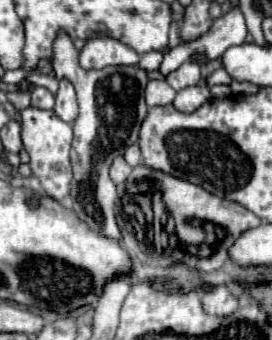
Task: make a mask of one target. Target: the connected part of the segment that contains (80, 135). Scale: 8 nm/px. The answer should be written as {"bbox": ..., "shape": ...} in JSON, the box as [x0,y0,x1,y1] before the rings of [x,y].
{"bbox":[53,33,147,243],"shape":[[[59,33],[53,53],[55,77],[69,79],[77,91],[79,101],[79,117],[73,123],[75,137],[71,149],[73,211],[85,225],[89,225],[91,231],[123,243],[121,231],[115,221],[117,189],[115,183],[109,179],[109,167],[115,157],[123,155],[127,145],[133,145],[139,139],[139,129],[147,115],[147,105],[143,97],[147,73],[139,67],[105,67],[101,71],[83,71],[79,67],[73,41],[65,33]]]}

